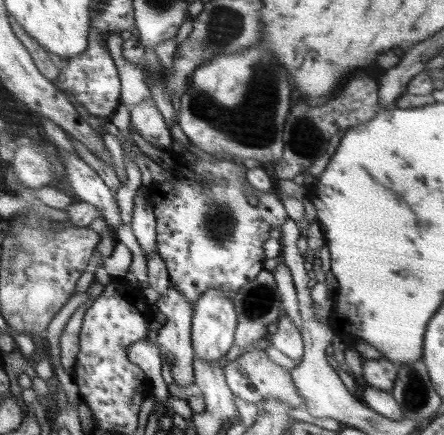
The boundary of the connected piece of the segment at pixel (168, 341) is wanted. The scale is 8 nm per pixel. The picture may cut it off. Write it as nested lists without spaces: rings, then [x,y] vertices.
[[[169,287],[166,295],[151,298],[157,305],[159,311],[166,315],[166,323],[158,330],[152,338],[158,343],[161,348],[166,349],[166,352],[174,356],[174,365],[170,366],[170,373],[174,384],[181,388],[188,387],[194,384],[194,369],[193,355],[194,347],[192,341],[192,321],[193,321],[193,306],[188,299],[185,298],[184,292],[176,287]]]

